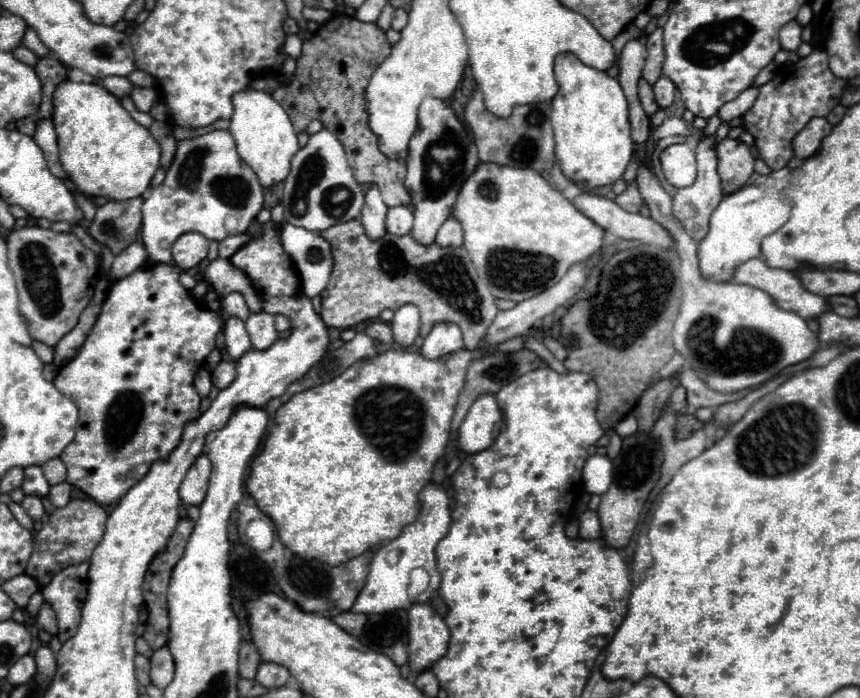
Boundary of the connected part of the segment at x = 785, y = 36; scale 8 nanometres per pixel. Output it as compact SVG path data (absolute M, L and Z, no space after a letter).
M792 20L780 30L780 46L784 50L798 50L800 44L802 44L802 26L796 20Z

